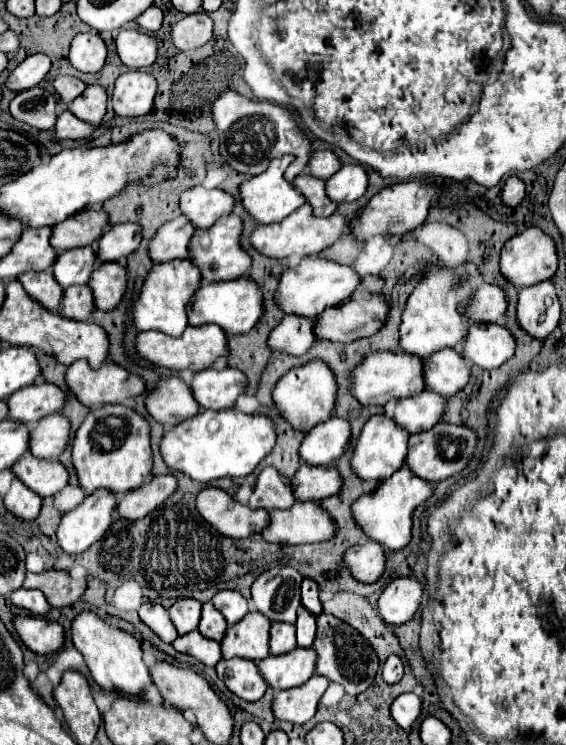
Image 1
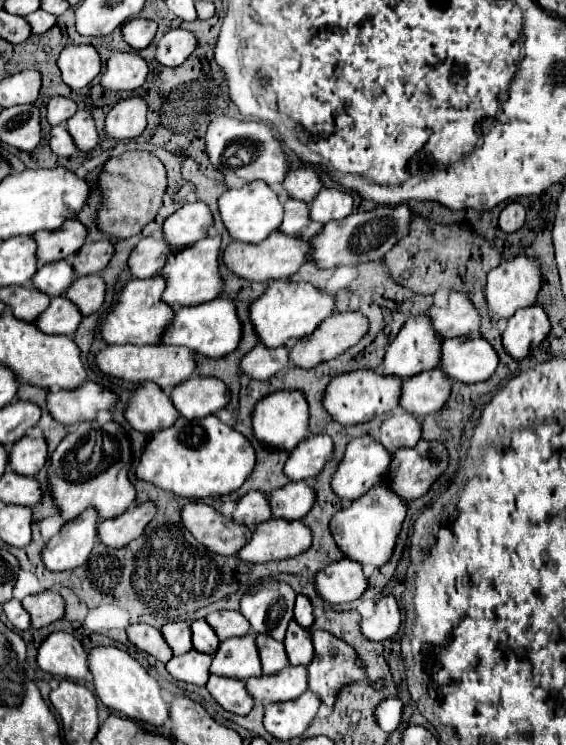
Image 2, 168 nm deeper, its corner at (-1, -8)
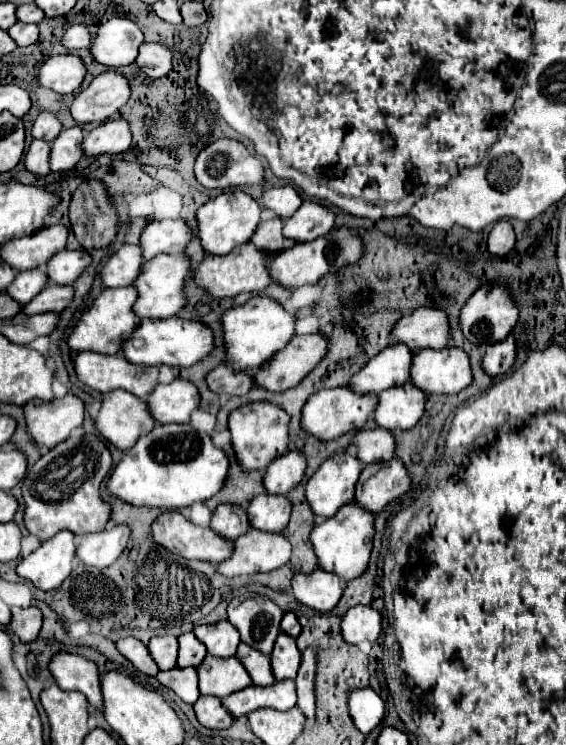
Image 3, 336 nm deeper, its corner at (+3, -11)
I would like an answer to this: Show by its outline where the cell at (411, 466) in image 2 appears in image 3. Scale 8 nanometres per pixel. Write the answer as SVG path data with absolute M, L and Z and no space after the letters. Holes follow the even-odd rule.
M399 459L365 467L355 487L355 503L369 513L379 513L389 501L409 491L409 485L409 473Z

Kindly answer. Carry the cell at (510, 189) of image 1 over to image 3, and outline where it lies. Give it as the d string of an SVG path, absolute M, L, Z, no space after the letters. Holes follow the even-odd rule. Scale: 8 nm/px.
M499 221L493 225L489 239L487 239L487 249L495 257L507 255L515 245L515 231L507 221Z

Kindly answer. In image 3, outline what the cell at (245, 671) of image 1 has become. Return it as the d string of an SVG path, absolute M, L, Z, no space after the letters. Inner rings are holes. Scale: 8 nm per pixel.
M201 695L197 699L197 703L193 705L197 721L207 727L207 729L227 729L229 725L233 725L233 717L223 709L221 699L217 697L205 697Z

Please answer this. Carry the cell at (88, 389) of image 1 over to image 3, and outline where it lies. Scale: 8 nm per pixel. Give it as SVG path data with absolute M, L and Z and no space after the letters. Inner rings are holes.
M65 395L63 399L51 399L47 403L29 401L23 411L31 441L51 449L67 439L75 427L81 427L85 407L79 397Z

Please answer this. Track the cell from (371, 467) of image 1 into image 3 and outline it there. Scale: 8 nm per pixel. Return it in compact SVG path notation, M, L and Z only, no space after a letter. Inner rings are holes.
M337 453L321 463L319 471L305 485L305 499L311 511L329 519L341 505L351 503L361 471L361 461L347 453Z

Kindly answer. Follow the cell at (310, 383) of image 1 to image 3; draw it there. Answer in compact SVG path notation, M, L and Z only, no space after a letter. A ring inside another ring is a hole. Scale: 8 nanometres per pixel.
M249 403L239 409L235 409L229 415L229 433L231 433L231 447L237 457L237 463L241 463L243 471L265 471L265 467L287 453L287 425L289 417L287 413L273 405L273 403Z

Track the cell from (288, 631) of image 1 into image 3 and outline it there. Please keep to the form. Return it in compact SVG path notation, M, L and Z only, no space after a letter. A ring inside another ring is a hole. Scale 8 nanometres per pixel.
M239 643L235 657L241 659L241 665L245 667L245 671L249 671L249 677L251 677L253 685L267 687L269 683L275 681L275 677L271 673L271 667L269 667L269 657L267 655L259 653L257 649L253 649L245 643Z

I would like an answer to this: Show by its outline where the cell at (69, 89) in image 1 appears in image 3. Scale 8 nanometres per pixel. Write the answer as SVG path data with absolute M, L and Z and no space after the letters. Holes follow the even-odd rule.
M41 113L33 123L31 135L33 135L33 139L43 139L43 141L51 143L59 135L59 131L61 131L61 123L51 113Z

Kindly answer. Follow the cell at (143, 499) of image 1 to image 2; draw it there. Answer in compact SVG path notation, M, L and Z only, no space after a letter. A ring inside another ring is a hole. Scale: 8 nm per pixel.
M149 500L143 504L135 504L117 518L101 520L99 522L99 540L111 548L127 546L131 540L135 540L137 536L143 534L145 526L155 518L155 514L157 514L155 502Z

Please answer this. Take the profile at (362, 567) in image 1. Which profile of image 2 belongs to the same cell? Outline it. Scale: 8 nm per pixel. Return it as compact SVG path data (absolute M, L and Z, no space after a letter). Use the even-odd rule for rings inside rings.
M343 558L321 570L315 578L315 586L323 600L341 604L357 600L369 588L369 578L365 576L363 566L355 560Z

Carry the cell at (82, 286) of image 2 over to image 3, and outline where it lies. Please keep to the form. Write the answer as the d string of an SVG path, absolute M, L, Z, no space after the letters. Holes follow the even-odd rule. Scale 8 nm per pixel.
M47 283L41 293L37 293L29 303L25 303L21 307L21 313L25 313L25 315L59 313L71 303L71 299L73 299L73 287Z

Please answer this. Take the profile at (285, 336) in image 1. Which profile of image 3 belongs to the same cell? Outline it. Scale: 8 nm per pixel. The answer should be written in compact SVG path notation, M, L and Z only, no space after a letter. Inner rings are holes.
M225 363L215 367L209 377L207 385L217 395L229 395L229 397L243 397L253 387L253 379L247 373L233 373Z

